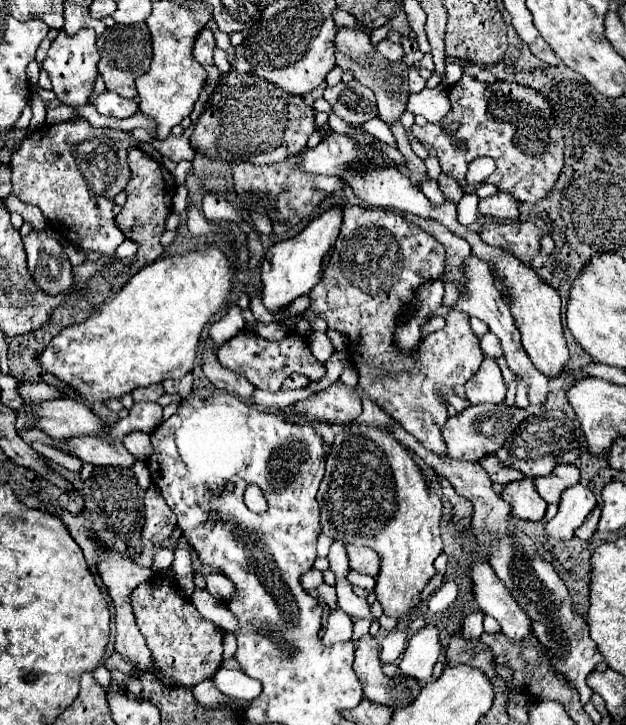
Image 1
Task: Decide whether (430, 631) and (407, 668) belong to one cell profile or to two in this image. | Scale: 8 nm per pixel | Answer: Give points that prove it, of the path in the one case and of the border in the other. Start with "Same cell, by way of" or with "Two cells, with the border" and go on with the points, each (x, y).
Same cell, by way of (421, 649)

